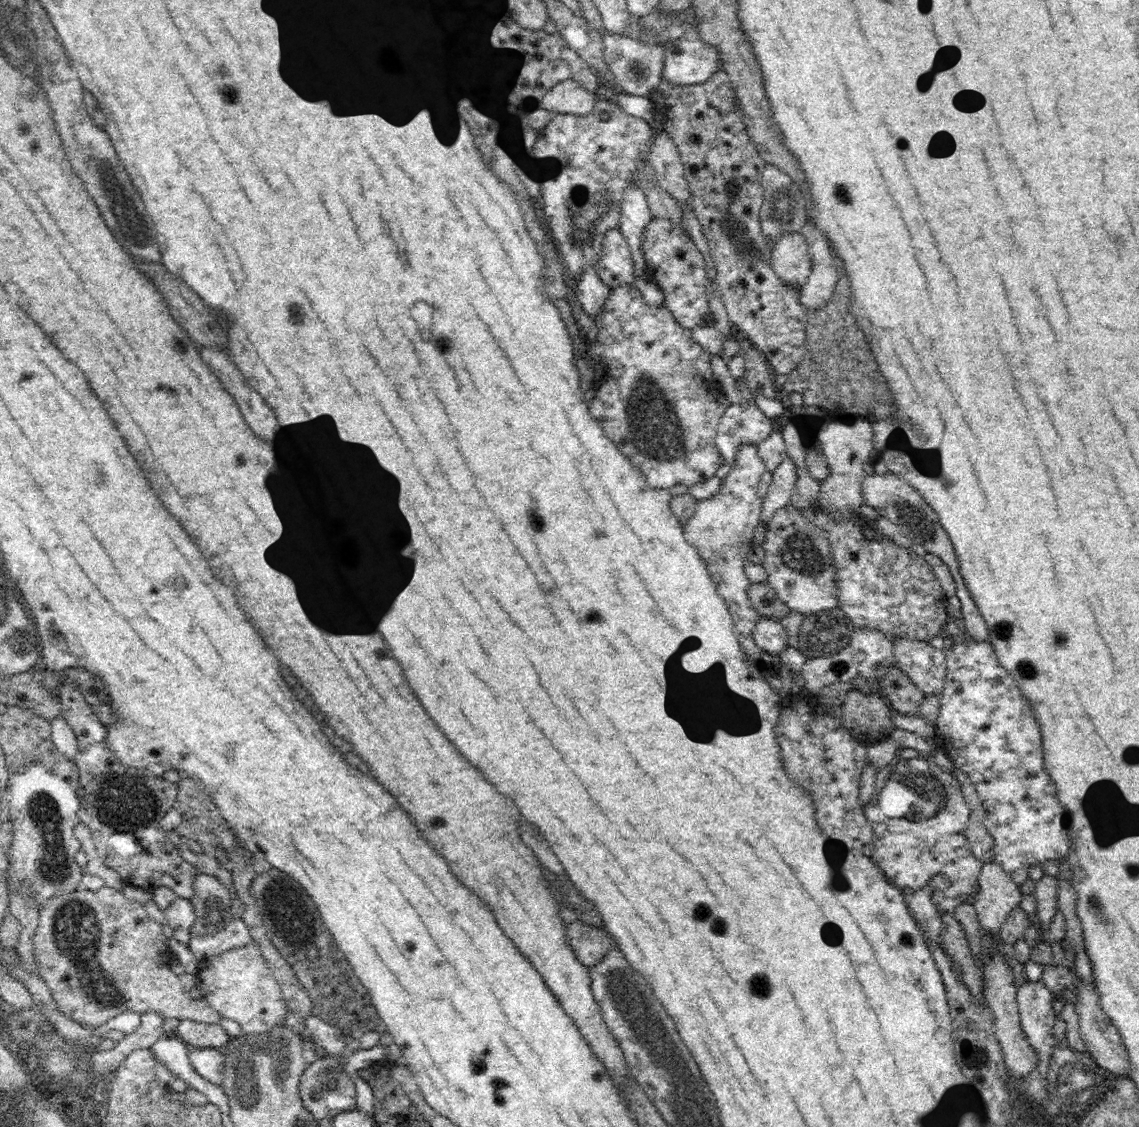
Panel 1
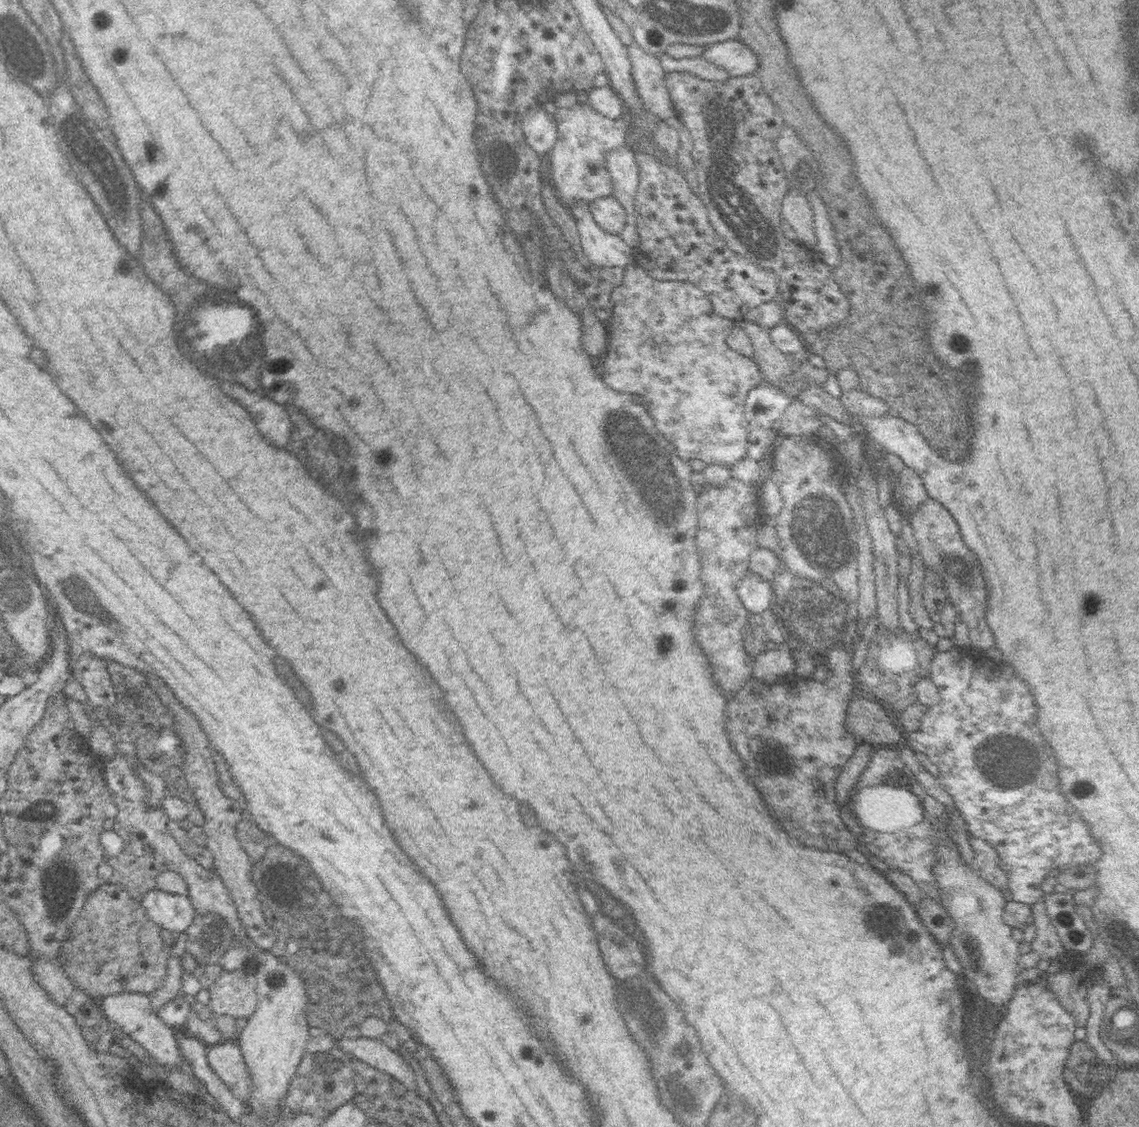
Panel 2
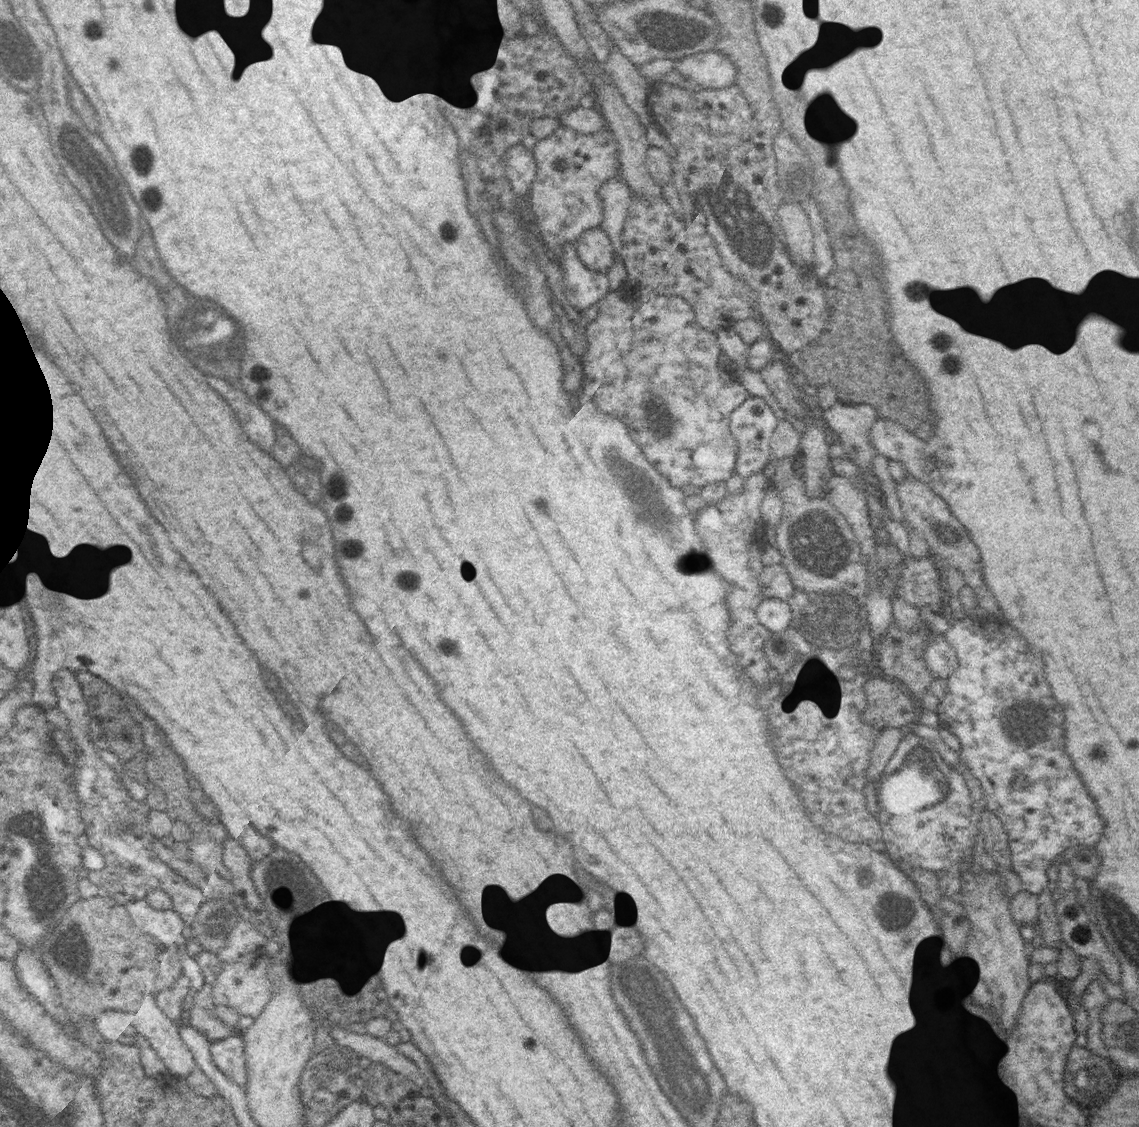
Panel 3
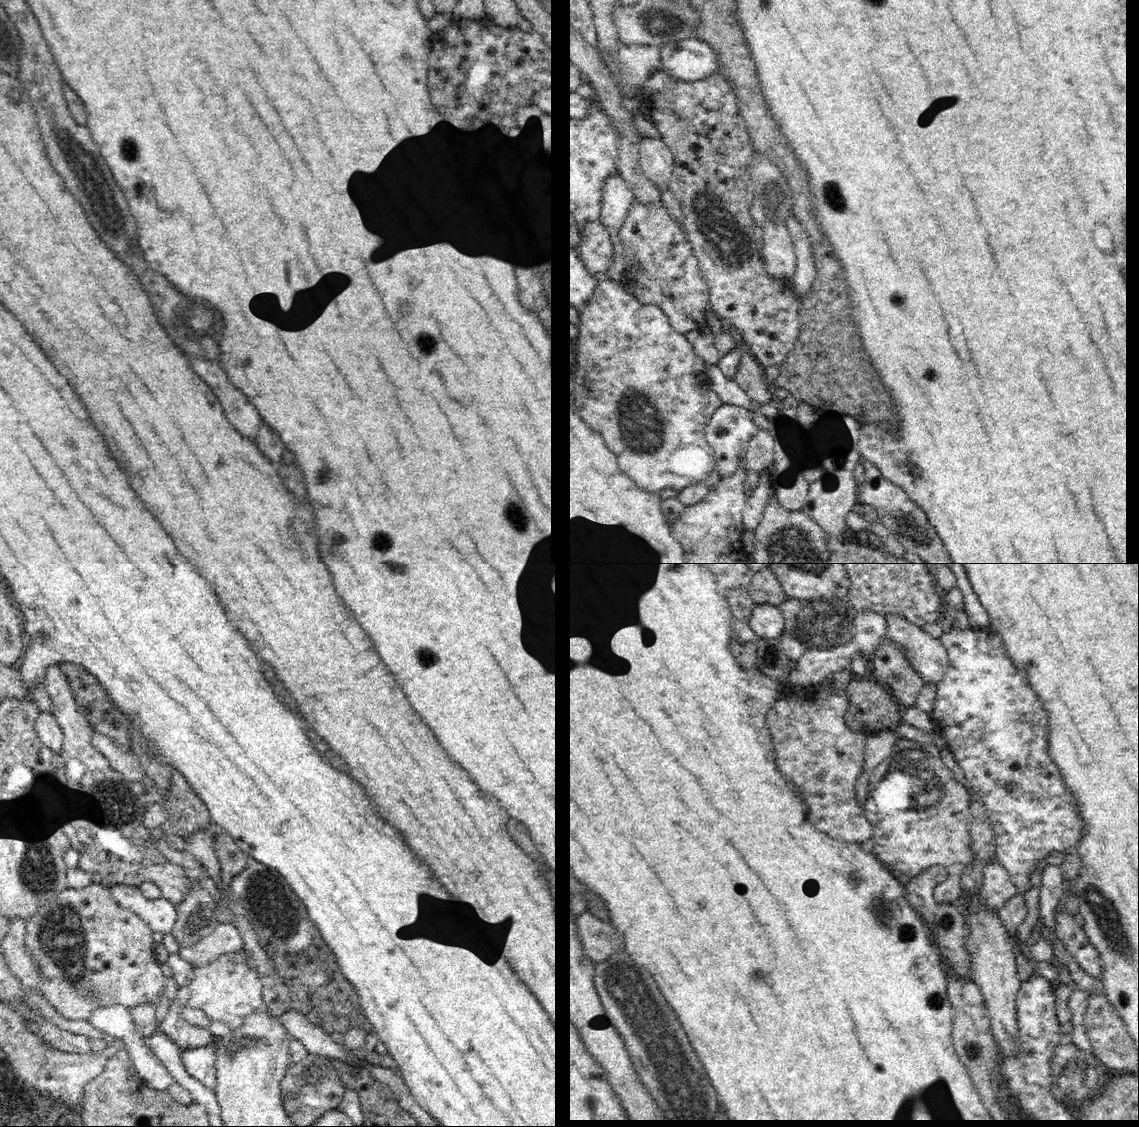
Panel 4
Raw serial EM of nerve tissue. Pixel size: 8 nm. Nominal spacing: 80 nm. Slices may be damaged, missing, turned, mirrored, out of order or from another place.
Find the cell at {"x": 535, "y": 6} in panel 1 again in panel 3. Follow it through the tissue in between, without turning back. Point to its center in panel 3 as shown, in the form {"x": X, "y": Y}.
{"x": 509, "y": 17}

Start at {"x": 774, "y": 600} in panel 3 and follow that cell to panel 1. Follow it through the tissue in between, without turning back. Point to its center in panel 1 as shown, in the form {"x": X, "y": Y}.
{"x": 771, "y": 636}

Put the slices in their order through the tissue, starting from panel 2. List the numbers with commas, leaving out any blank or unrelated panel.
2, 3, 4, 1

